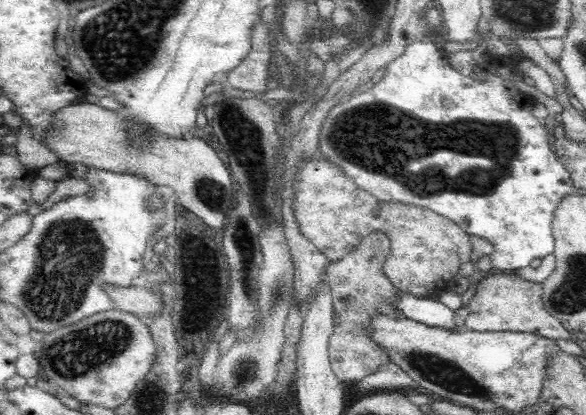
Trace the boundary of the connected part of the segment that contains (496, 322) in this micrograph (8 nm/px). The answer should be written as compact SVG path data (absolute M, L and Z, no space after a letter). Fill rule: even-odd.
M510 275L486 277L477 285L476 294L469 300L470 314L463 330L470 332L518 332L546 339L570 338L561 321L550 318L541 303L541 284L526 282Z

